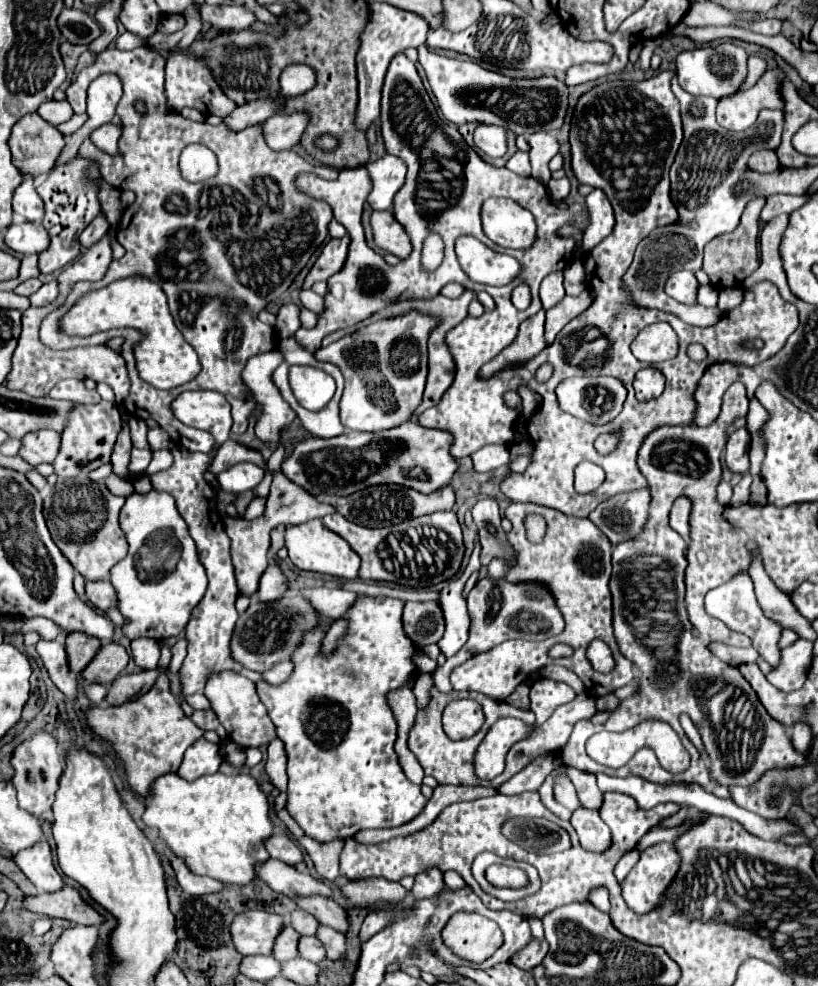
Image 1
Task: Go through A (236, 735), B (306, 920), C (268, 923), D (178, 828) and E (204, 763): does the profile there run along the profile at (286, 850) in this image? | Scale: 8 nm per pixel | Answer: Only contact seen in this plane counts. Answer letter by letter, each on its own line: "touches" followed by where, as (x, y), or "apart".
A: apart
B: apart
C: apart
D: touches (266, 848)
E: apart

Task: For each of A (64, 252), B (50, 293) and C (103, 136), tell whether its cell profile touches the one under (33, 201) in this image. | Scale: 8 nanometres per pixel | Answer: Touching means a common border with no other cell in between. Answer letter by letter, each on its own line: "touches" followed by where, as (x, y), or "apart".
A: touches (43, 204)
B: apart
C: apart

